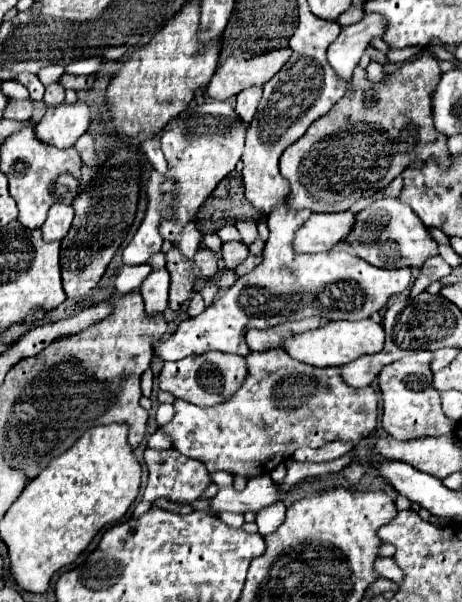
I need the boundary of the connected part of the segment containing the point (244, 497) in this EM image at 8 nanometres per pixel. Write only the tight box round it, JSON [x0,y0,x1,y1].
[210,472,286,514]

